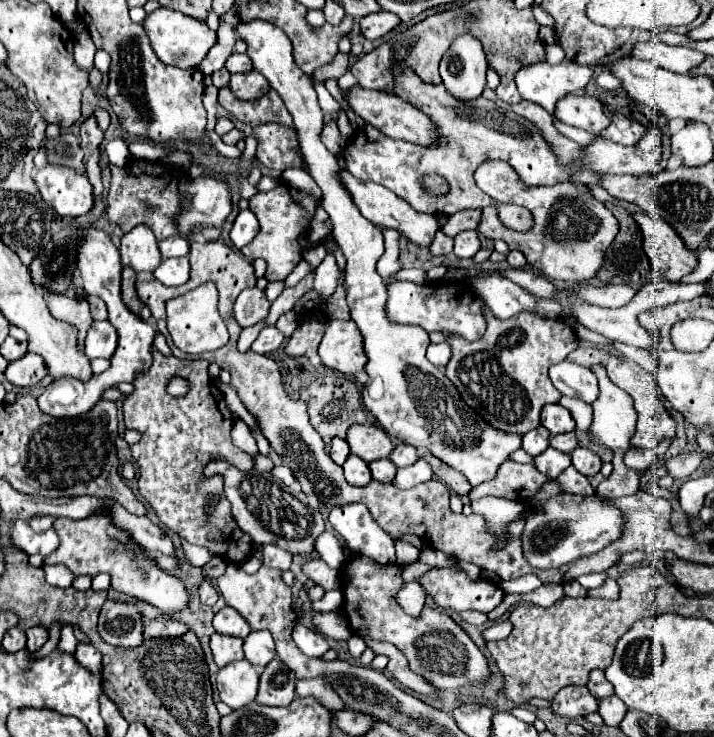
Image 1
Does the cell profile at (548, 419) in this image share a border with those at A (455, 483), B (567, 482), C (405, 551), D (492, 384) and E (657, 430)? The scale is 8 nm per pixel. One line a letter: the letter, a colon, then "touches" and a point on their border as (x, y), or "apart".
A: apart
B: apart
C: apart
D: touches (541, 410)
E: apart

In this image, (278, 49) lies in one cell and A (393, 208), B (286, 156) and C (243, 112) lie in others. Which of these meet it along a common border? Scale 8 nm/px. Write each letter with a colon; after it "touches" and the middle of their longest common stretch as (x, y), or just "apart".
A: touches (355, 203)
B: touches (298, 148)
C: touches (285, 105)

